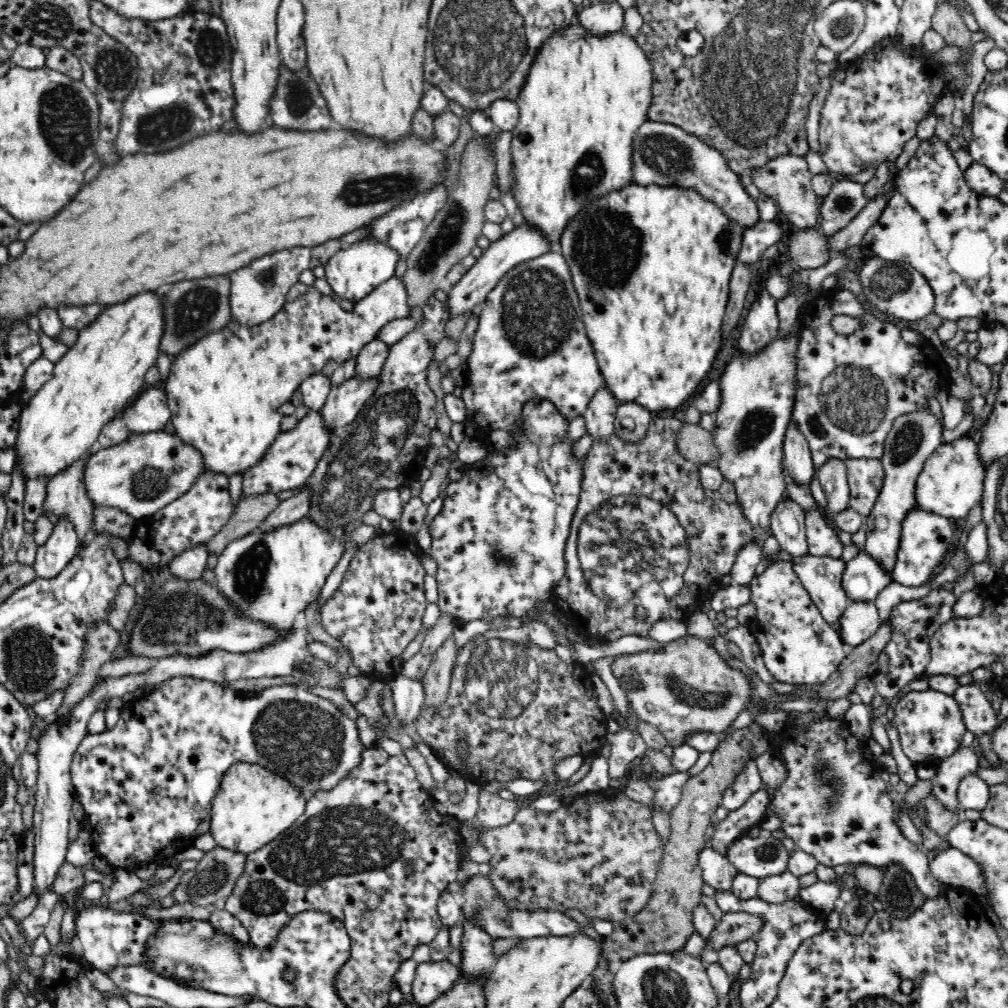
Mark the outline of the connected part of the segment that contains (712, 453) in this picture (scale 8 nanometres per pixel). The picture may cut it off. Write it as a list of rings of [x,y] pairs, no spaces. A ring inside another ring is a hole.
[[[683,422],[680,430],[676,432],[676,453],[682,459],[694,463],[711,464],[718,455],[712,442],[712,435],[709,430],[705,430],[697,424]]]

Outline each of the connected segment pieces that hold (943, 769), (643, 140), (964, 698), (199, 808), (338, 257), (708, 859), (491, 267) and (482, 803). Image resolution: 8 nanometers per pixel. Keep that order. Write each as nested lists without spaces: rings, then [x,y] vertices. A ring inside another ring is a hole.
[[[961,746],[958,750],[942,760],[938,772],[932,778],[932,793],[952,811],[957,808],[957,788],[959,782],[970,772],[975,773],[980,766],[980,754],[971,746]]]
[[[644,121],[633,134],[631,163],[635,184],[696,188],[706,199],[718,203],[726,211],[726,215],[746,228],[761,220],[757,218],[756,200],[746,195],[742,185],[738,183],[738,177],[727,167],[722,155],[673,124]]]
[[[978,684],[960,685],[954,692],[954,697],[960,703],[962,717],[967,730],[973,732],[976,737],[994,734],[998,728],[998,710],[995,709],[991,698],[984,693],[984,686]]]
[[[172,677],[171,679],[159,682],[155,688],[145,696],[133,698],[125,704],[120,705],[119,721],[112,730],[103,731],[95,735],[86,735],[80,746],[76,749],[71,762],[71,777],[74,783],[76,796],[82,803],[85,810],[85,821],[92,826],[90,837],[93,839],[96,852],[110,861],[113,866],[119,869],[126,869],[128,873],[135,873],[145,863],[152,863],[157,866],[165,865],[165,862],[174,857],[184,846],[190,847],[196,836],[196,828],[202,820],[210,816],[211,806],[219,791],[221,776],[229,768],[230,764],[237,762],[258,763],[271,771],[276,768],[280,774],[286,776],[286,780],[298,784],[304,791],[304,797],[308,800],[316,789],[332,788],[340,778],[346,776],[360,760],[360,753],[364,746],[358,742],[354,720],[348,719],[340,713],[336,706],[330,701],[318,697],[296,685],[272,686],[263,692],[246,696],[235,689],[226,688],[221,684],[210,682],[195,677]]]
[[[366,237],[337,250],[324,266],[325,277],[336,292],[338,300],[349,298],[356,302],[372,292],[372,289],[376,288],[378,284],[394,277],[394,270],[396,270],[400,258],[400,253],[388,243],[376,239],[376,237]]]
[[[711,846],[702,847],[697,854],[703,881],[715,890],[730,890],[738,870],[728,856],[718,854]]]
[[[528,221],[514,225],[509,232],[504,233],[498,240],[490,241],[488,247],[482,250],[475,263],[464,273],[464,276],[452,286],[448,292],[450,316],[464,314],[477,308],[486,298],[491,288],[512,268],[546,254],[546,252],[560,252],[558,243],[552,243],[548,235],[536,226],[530,226]]]
[[[480,788],[477,815],[474,820],[483,828],[500,828],[510,824],[518,812],[515,799],[505,800],[490,791]]]

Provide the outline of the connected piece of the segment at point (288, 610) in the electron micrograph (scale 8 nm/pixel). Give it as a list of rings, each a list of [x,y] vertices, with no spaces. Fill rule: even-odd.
[[[308,516],[298,522],[272,528],[268,532],[257,529],[248,536],[231,540],[218,555],[217,565],[214,568],[218,589],[226,593],[248,617],[262,619],[280,629],[291,629],[295,624],[295,616],[303,611],[306,603],[310,602],[324,586],[326,577],[342,556],[342,550],[341,539],[334,538],[329,530],[320,528]]]

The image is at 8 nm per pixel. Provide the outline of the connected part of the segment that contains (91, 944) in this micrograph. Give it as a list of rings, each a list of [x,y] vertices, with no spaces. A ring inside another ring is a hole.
[[[106,901],[99,904],[86,902],[84,906],[78,907],[75,915],[74,929],[82,945],[86,965],[98,968],[104,974],[111,966],[117,964],[143,966],[141,954],[144,944],[148,942],[148,936],[154,936],[154,932],[160,926],[146,916],[110,908],[110,904]]]

